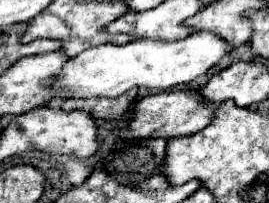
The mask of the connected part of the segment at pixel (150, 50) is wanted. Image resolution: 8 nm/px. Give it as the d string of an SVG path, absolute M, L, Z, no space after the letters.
M198 31L178 41L134 39L126 45L100 45L86 49L64 65L62 75L54 85L58 97L120 97L132 85L150 91L166 91L180 83L190 83L218 65L234 47L210 31Z

